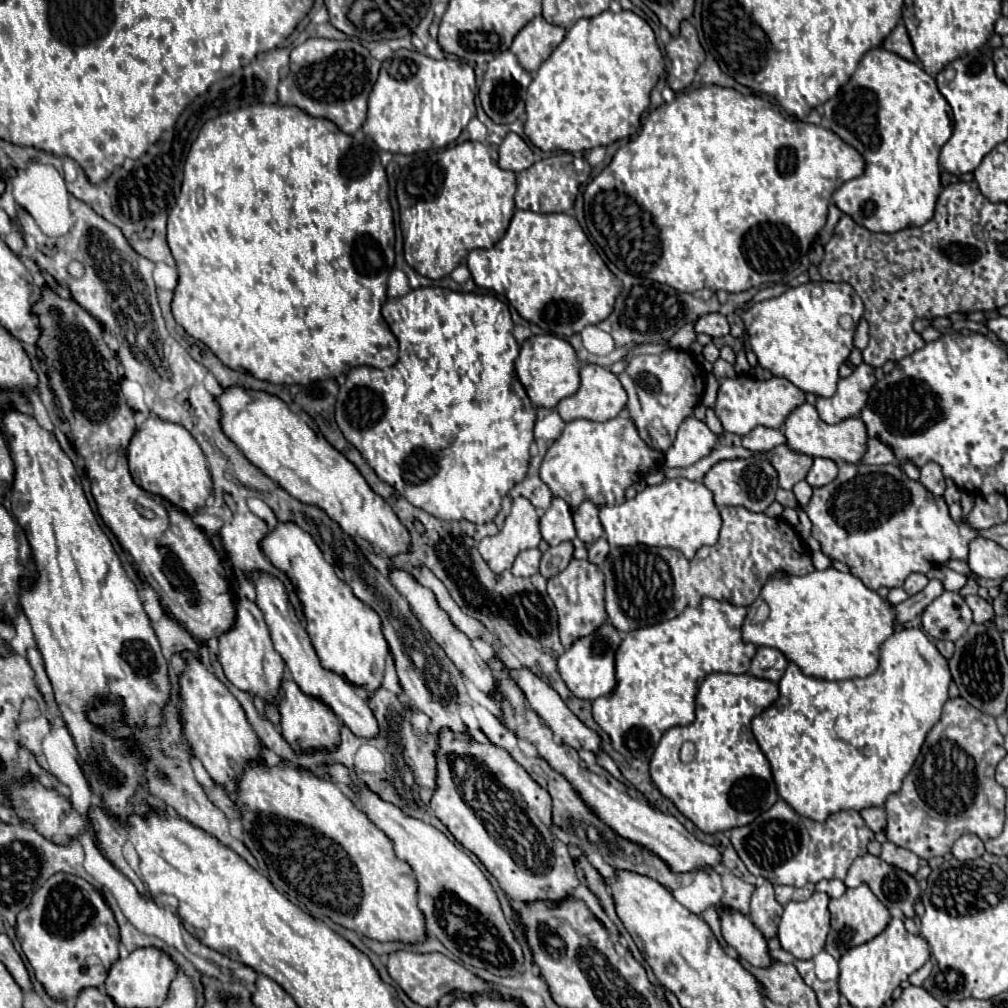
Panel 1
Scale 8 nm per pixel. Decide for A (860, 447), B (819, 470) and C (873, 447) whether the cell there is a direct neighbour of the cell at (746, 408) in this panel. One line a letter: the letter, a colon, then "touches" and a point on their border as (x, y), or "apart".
A: touches (791, 412)
B: apart
C: apart

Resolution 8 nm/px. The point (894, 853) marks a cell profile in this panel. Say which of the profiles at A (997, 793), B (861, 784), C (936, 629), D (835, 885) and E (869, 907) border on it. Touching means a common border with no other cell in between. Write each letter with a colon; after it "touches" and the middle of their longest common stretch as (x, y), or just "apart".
A: touches (905, 848)
B: apart
C: apart
D: apart
E: apart

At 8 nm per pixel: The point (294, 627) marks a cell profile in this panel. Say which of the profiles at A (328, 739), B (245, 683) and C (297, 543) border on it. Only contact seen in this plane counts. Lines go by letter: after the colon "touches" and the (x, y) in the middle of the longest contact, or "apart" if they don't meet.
A: touches (314, 696)
B: touches (270, 636)
C: touches (327, 668)

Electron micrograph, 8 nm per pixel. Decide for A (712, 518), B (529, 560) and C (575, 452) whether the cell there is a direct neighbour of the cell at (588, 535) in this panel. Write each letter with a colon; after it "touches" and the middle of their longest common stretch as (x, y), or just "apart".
A: touches (600, 522)
B: apart
C: touches (590, 502)

